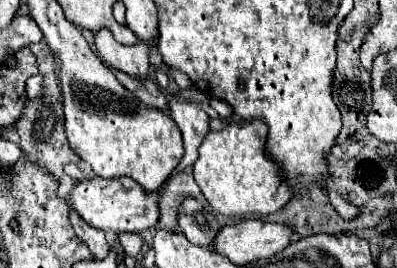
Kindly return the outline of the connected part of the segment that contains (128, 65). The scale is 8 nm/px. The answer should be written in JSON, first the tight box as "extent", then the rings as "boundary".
{"extent":[96,30,150,78],"boundary":[[[98,30],[96,32],[96,54],[104,64],[118,68],[130,74],[132,78],[148,78],[150,62],[148,62],[148,46],[144,46],[144,42],[126,46],[114,40],[110,30]]]}

